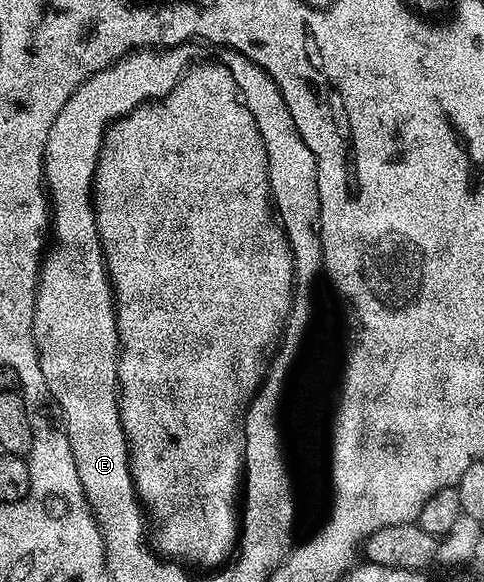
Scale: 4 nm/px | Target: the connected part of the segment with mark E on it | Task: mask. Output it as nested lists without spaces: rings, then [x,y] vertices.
[[[134,48],[122,53],[108,66],[90,74],[79,84],[79,88],[75,88],[75,92],[71,92],[67,104],[63,104],[63,108],[59,108],[53,117],[45,145],[43,182],[51,203],[53,247],[50,250],[48,247],[40,259],[33,299],[33,343],[37,346],[37,359],[43,372],[45,389],[50,399],[54,403],[57,401],[61,409],[60,421],[71,444],[71,456],[75,456],[79,484],[83,484],[87,504],[97,521],[97,527],[101,529],[101,535],[105,537],[105,558],[111,558],[111,564],[115,558],[129,558],[129,554],[139,548],[137,537],[145,534],[147,522],[143,517],[137,489],[133,486],[133,472],[129,469],[129,445],[121,423],[117,380],[117,311],[113,288],[105,269],[105,253],[101,251],[101,241],[95,233],[89,182],[91,186],[91,175],[98,169],[101,142],[105,139],[109,123],[124,119],[126,114],[133,113],[147,101],[162,98],[174,84],[173,54],[168,54],[165,48]]]

